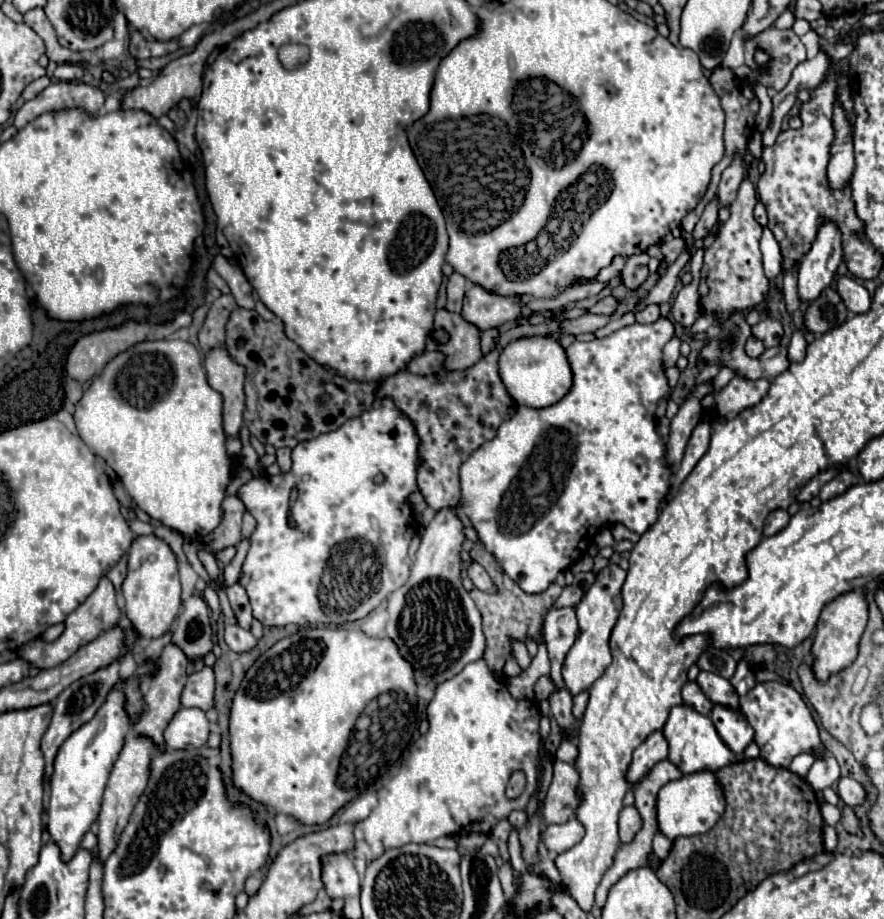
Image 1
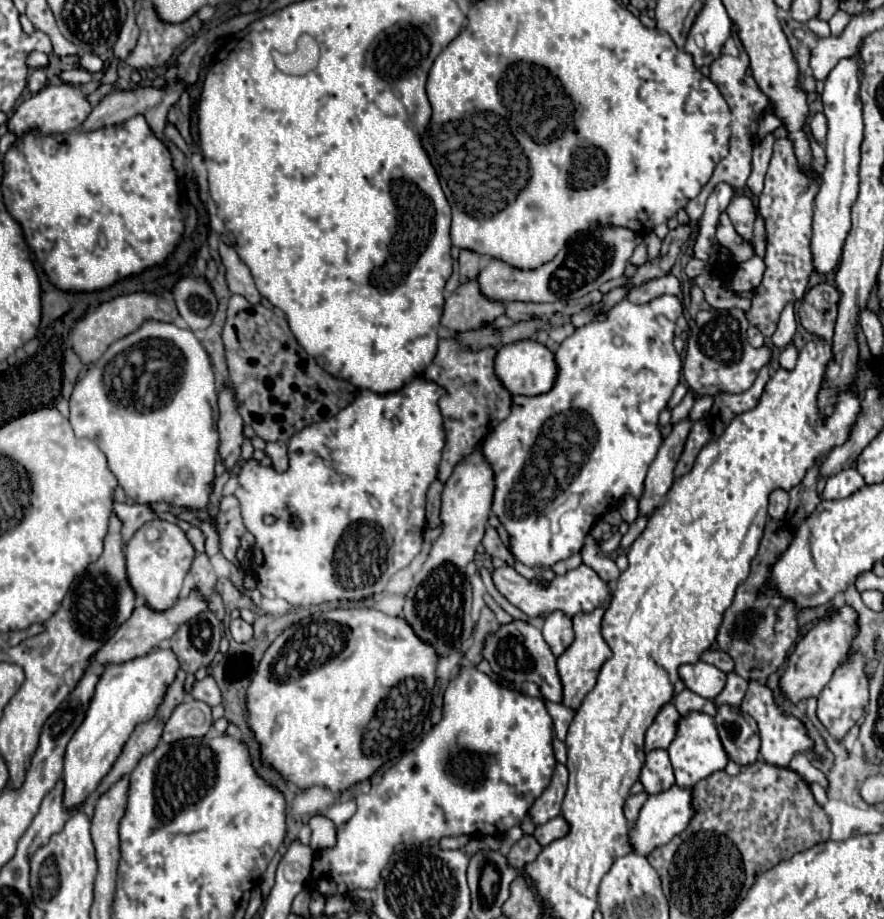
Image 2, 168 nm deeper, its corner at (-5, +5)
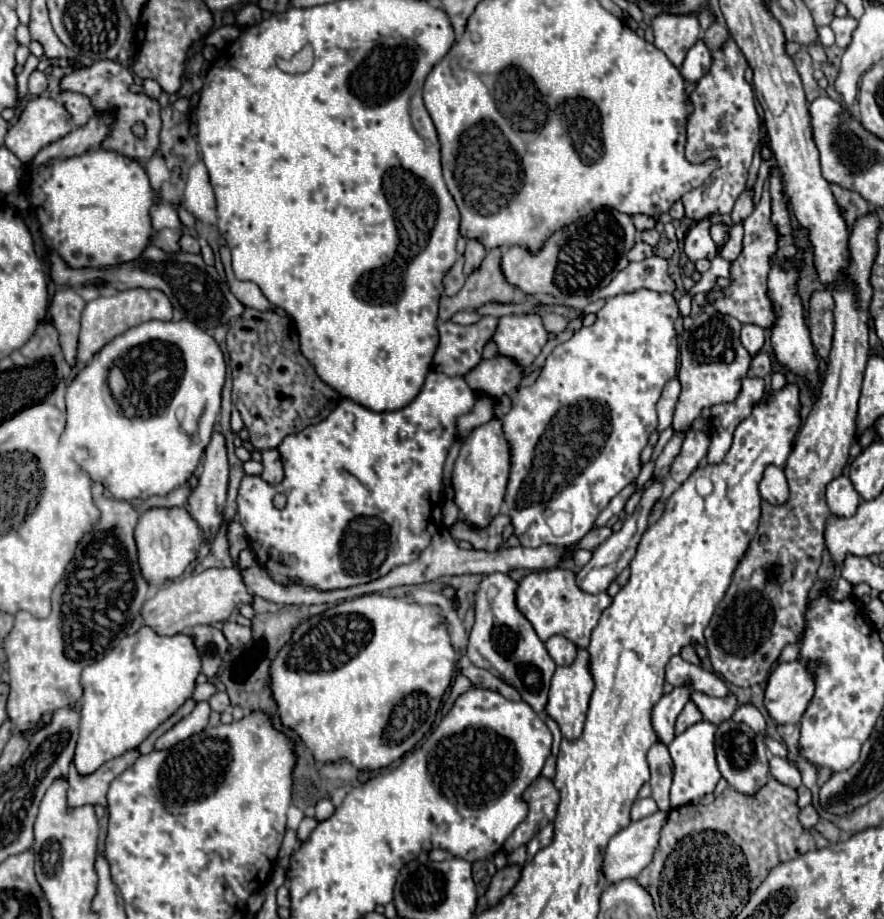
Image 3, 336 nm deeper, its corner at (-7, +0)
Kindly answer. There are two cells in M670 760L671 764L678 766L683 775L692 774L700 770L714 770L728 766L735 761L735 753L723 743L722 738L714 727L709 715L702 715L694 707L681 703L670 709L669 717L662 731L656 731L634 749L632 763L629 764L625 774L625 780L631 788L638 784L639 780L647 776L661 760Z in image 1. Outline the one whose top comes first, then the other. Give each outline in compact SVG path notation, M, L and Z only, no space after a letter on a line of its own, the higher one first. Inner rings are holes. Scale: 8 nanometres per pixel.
M681 703L670 709L669 717L661 732L669 746L668 760L678 766L683 775L700 770L717 771L735 761L735 753L723 743L709 715L702 715L688 704Z
M656 731L650 734L640 746L634 749L632 763L629 764L625 774L626 782L633 788L639 780L647 776L655 764L661 760L667 760L668 754L669 746L662 732Z

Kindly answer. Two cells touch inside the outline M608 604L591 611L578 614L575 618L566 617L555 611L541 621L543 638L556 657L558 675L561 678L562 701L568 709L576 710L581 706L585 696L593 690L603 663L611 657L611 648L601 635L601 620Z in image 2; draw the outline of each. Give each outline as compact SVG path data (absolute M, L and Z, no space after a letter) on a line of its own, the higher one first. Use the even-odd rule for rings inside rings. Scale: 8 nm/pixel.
M605 604L591 613L578 614L572 618L574 641L562 655L556 657L557 671L562 685L561 704L568 709L576 710L581 706L585 696L595 687L603 663L612 655L611 648L601 635L601 620L607 607L608 604Z
M555 611L540 623L543 638L551 648L553 655L559 657L574 641L572 618Z

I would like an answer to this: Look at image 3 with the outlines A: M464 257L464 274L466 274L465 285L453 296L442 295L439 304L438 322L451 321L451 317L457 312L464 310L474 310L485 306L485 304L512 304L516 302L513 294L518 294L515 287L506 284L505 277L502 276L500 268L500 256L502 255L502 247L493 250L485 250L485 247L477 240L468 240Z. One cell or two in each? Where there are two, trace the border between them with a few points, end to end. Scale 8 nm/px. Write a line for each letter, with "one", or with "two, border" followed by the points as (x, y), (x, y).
A: two, border (488, 251), (481, 263), (466, 277)

